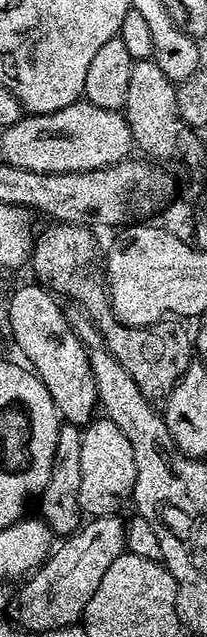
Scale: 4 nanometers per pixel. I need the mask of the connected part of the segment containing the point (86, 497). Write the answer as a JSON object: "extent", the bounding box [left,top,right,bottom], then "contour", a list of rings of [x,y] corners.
{"extent":[78,419,136,518],"contour":[[[93,419],[82,429],[82,480],[78,482],[81,510],[89,518],[111,517],[129,504],[136,478],[134,447],[118,423],[107,419]]]}

